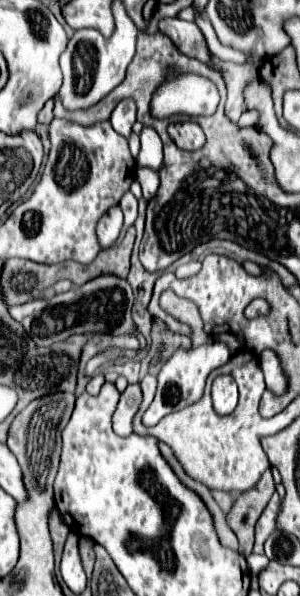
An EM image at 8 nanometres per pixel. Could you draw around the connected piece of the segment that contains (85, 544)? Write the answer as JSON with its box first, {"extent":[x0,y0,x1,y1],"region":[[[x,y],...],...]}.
{"extent":[81,538,95,578],"region":[[[81,538],[81,560],[85,564],[85,574],[87,578],[91,578],[91,570],[95,564],[95,554],[93,554],[93,540]]]}

